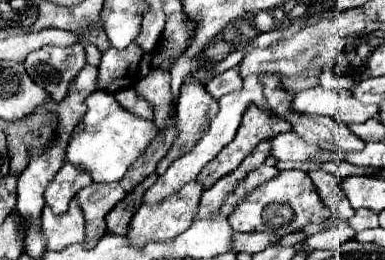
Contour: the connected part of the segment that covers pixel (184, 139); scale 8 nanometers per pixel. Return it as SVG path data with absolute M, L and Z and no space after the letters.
M184 81L184 87L180 89L180 97L176 103L178 135L170 151L158 163L156 167L158 175L164 175L164 171L172 161L186 155L198 143L198 139L204 135L216 113L218 113L218 101L214 101L208 95L206 87L198 85L196 81Z

